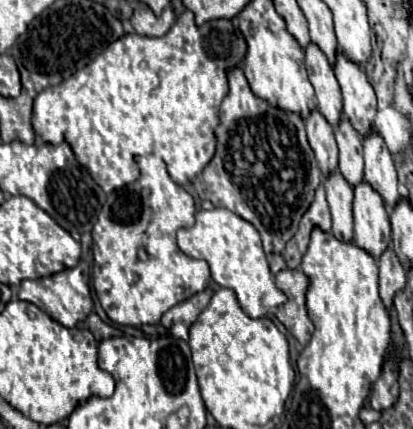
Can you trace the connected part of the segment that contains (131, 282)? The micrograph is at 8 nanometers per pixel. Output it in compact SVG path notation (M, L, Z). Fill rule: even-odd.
M138 156L140 176L114 190L92 228L94 290L110 320L126 326L158 324L160 316L210 284L204 260L186 256L176 244L176 230L194 224L196 202L176 184L156 156Z

